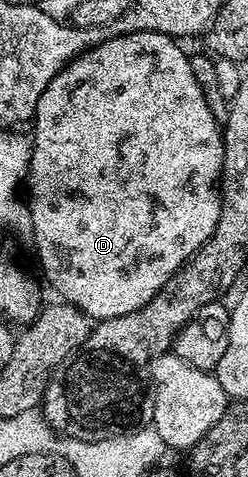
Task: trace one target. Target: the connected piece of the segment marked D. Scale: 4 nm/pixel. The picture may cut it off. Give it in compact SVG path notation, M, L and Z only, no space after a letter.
M129 32L123 36L111 36L103 44L97 44L95 48L80 53L65 68L61 68L52 78L52 82L48 82L44 94L40 94L40 102L34 111L28 173L29 235L34 236L38 264L42 267L47 282L62 295L59 297L65 303L73 304L79 312L83 312L94 322L138 312L148 302L152 302L152 298L164 286L164 282L175 276L186 262L198 253L200 246L208 242L220 218L222 198L219 184L222 174L223 129L204 102L200 82L196 82L196 74L192 74L190 56L182 53L178 44L181 43L175 37L159 32Z

